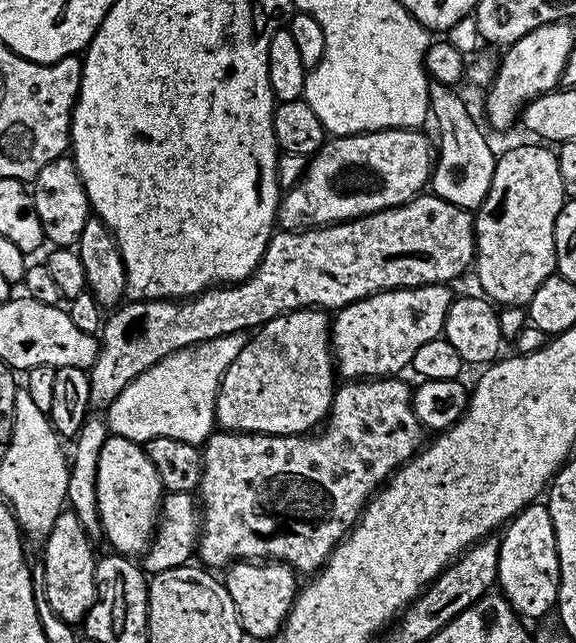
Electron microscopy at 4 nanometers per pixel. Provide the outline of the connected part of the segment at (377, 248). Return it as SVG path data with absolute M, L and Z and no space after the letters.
M421 194L393 208L378 210L356 220L341 220L323 228L273 231L270 242L247 280L231 286L213 286L198 296L181 300L129 299L107 313L99 333L100 353L87 369L90 382L89 405L96 410L107 409L118 394L150 366L154 366L171 352L180 352L214 338L235 332L247 333L275 316L299 308L339 310L347 304L372 296L375 292L389 292L391 288L417 288L427 284L448 284L473 267L476 258L476 225L469 209L459 208L435 194Z

